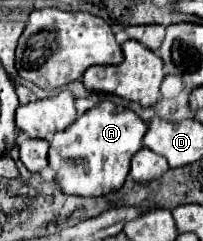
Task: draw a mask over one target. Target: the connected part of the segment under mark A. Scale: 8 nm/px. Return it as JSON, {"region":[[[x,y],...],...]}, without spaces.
{"region":[[[109,100],[99,102],[91,110],[83,112],[69,128],[55,132],[49,148],[49,166],[55,170],[55,180],[65,194],[77,196],[103,196],[111,190],[119,190],[129,174],[131,156],[143,146],[143,136],[147,132],[147,124],[129,108],[121,108]]]}

